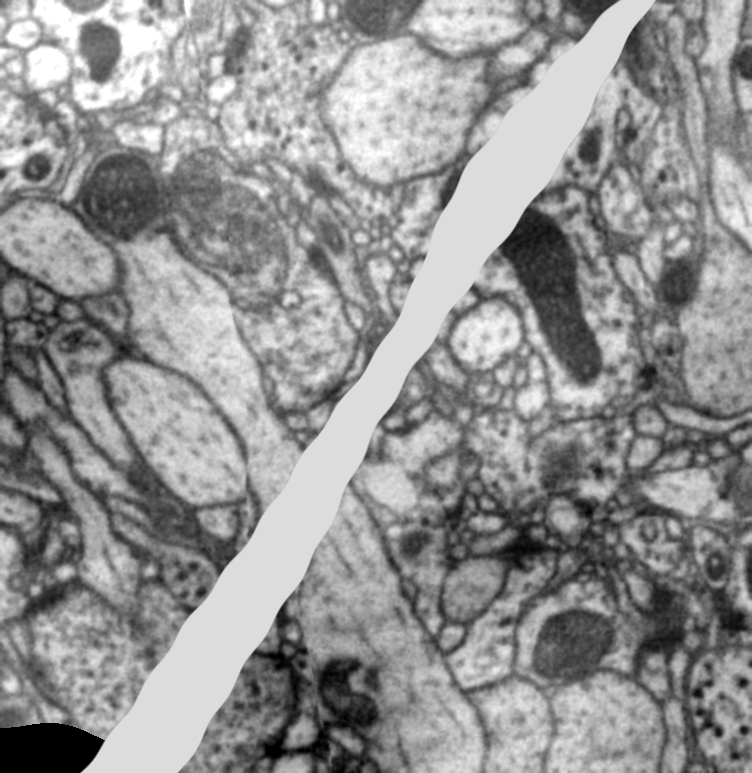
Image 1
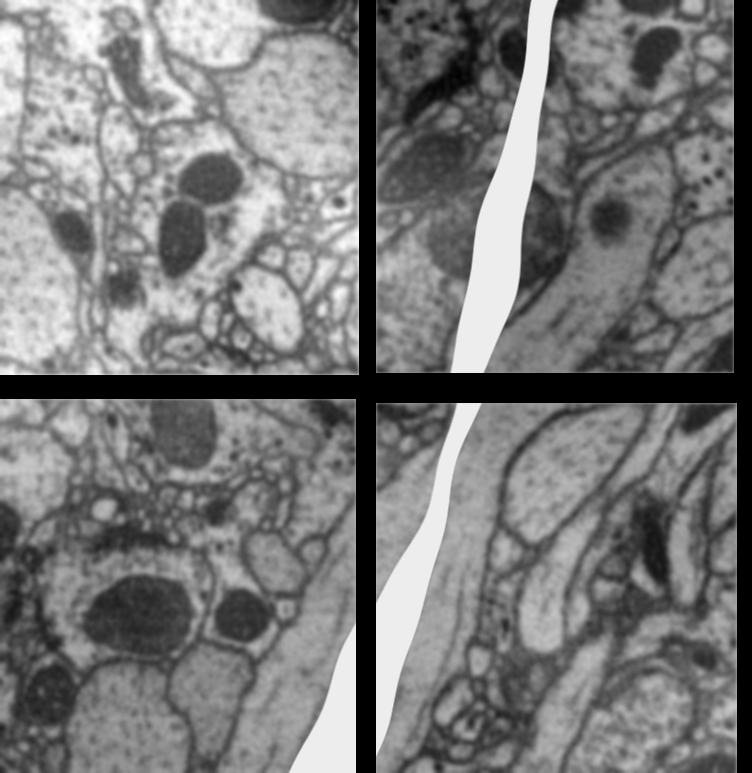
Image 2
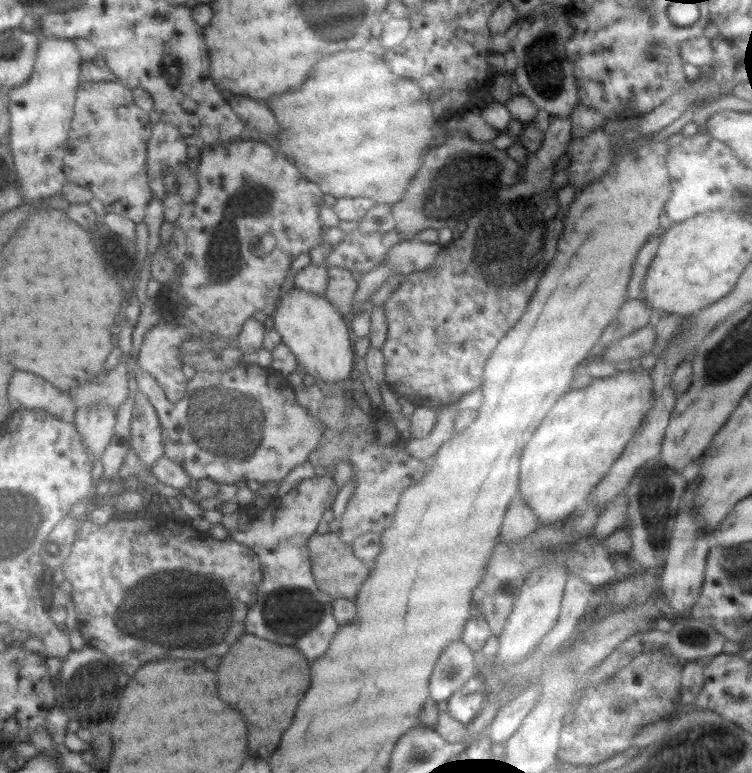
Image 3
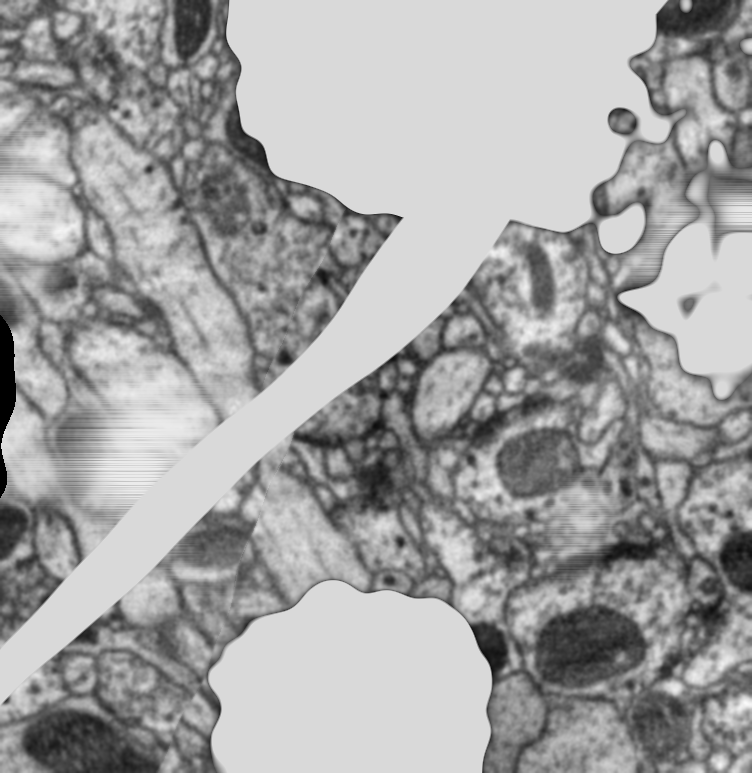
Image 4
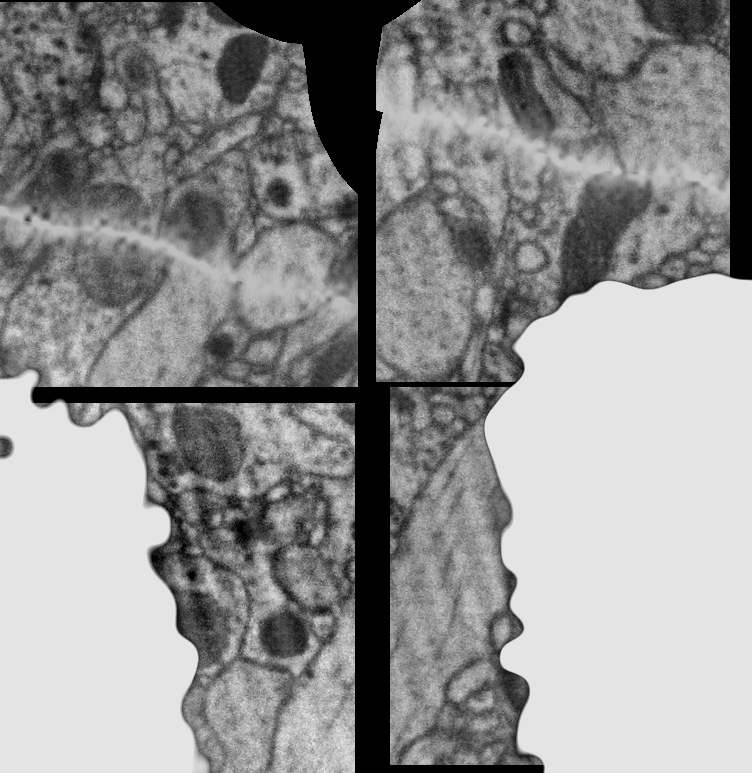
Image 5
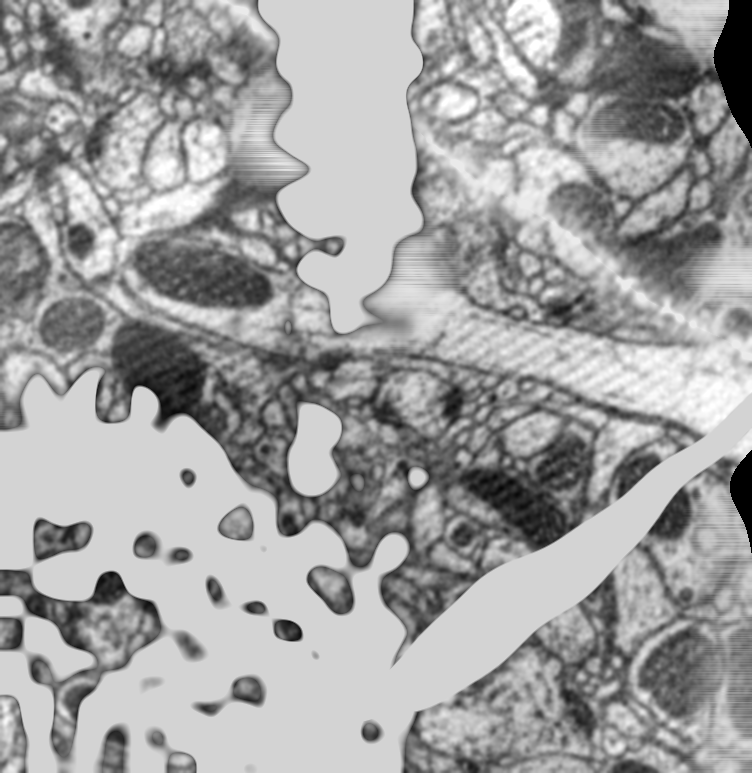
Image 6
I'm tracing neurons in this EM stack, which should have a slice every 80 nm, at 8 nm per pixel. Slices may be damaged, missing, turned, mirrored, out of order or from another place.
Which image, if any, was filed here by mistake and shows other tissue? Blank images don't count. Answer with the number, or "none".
6

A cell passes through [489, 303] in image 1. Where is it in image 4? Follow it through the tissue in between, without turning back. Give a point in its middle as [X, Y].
[455, 377]

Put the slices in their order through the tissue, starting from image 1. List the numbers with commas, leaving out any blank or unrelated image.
1, 5, 2, 3, 4

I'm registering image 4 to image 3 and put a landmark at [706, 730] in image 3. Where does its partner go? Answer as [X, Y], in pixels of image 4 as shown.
[67, 722]

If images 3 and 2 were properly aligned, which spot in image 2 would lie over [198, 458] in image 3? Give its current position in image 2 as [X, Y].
[163, 465]

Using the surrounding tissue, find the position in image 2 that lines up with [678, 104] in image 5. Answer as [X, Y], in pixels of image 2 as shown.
[292, 92]

